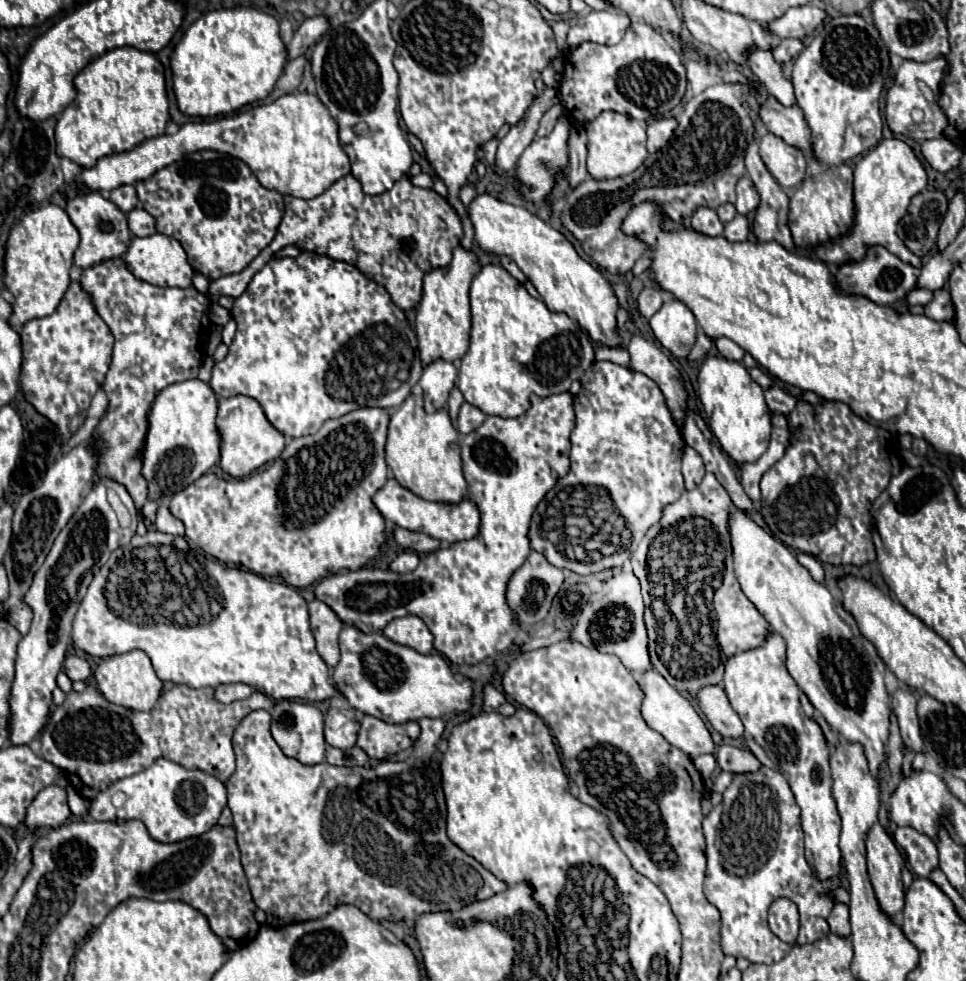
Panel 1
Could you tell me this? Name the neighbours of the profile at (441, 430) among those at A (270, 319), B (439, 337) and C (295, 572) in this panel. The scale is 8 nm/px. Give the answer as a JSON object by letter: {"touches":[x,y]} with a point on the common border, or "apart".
{"A":{"touches":[401,402]},"B":"apart","C":{"touches":[385,444]}}

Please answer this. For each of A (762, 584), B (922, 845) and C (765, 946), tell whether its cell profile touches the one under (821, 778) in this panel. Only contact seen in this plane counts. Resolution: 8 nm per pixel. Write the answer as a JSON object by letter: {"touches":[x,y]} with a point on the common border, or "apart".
{"A":{"touches":[786,660]},"B":"apart","C":{"touches":[803,836]}}

